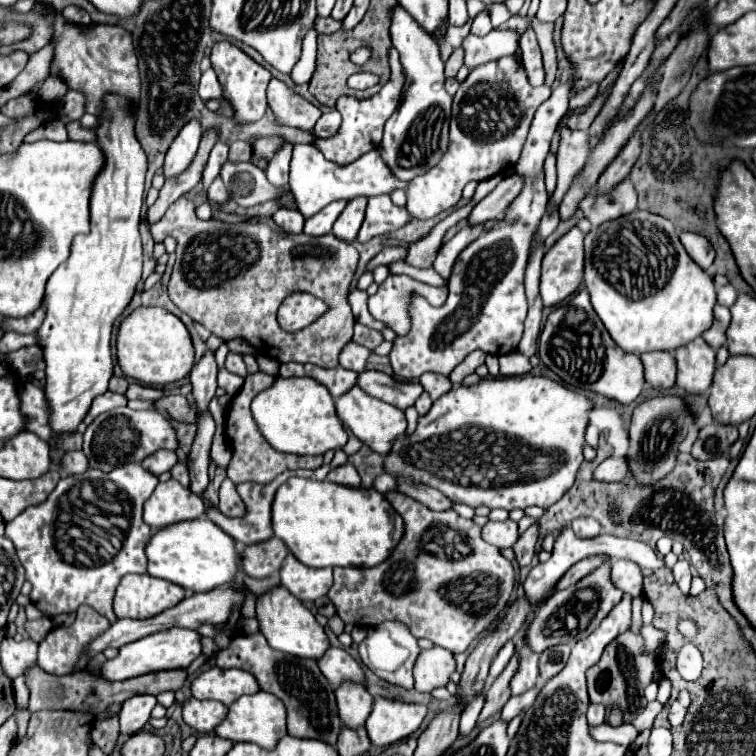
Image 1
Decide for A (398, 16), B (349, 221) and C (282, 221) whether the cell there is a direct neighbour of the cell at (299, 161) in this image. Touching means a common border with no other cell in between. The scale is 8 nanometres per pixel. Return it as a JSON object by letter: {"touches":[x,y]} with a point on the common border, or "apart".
{"A":{"touches":[389,167]},"B":{"touches":[359,195]},"C":{"touches":[300,212]}}

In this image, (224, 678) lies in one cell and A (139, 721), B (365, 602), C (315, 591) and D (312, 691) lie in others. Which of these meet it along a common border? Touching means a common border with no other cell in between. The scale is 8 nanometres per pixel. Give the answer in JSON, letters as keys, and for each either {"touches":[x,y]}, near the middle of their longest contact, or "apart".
{"A":"apart","B":"apart","C":"apart","D":{"touches":[243,670]}}

